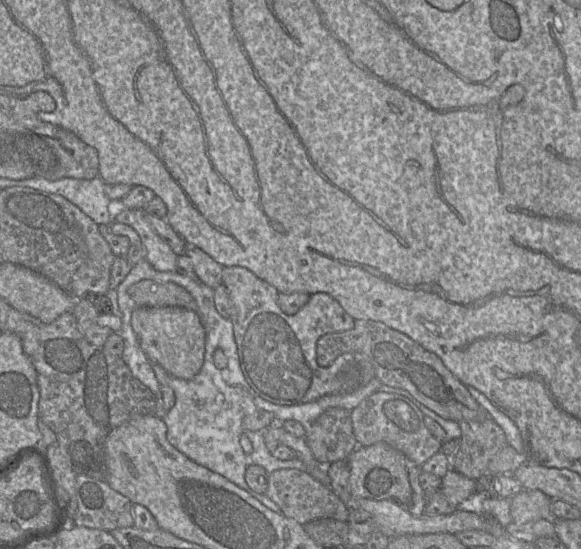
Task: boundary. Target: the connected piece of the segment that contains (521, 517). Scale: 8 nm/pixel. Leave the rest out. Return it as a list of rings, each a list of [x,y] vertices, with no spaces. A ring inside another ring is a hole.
[[[522,490],[511,498],[512,522],[525,524],[545,519],[554,521],[550,505],[551,498],[540,490]]]

